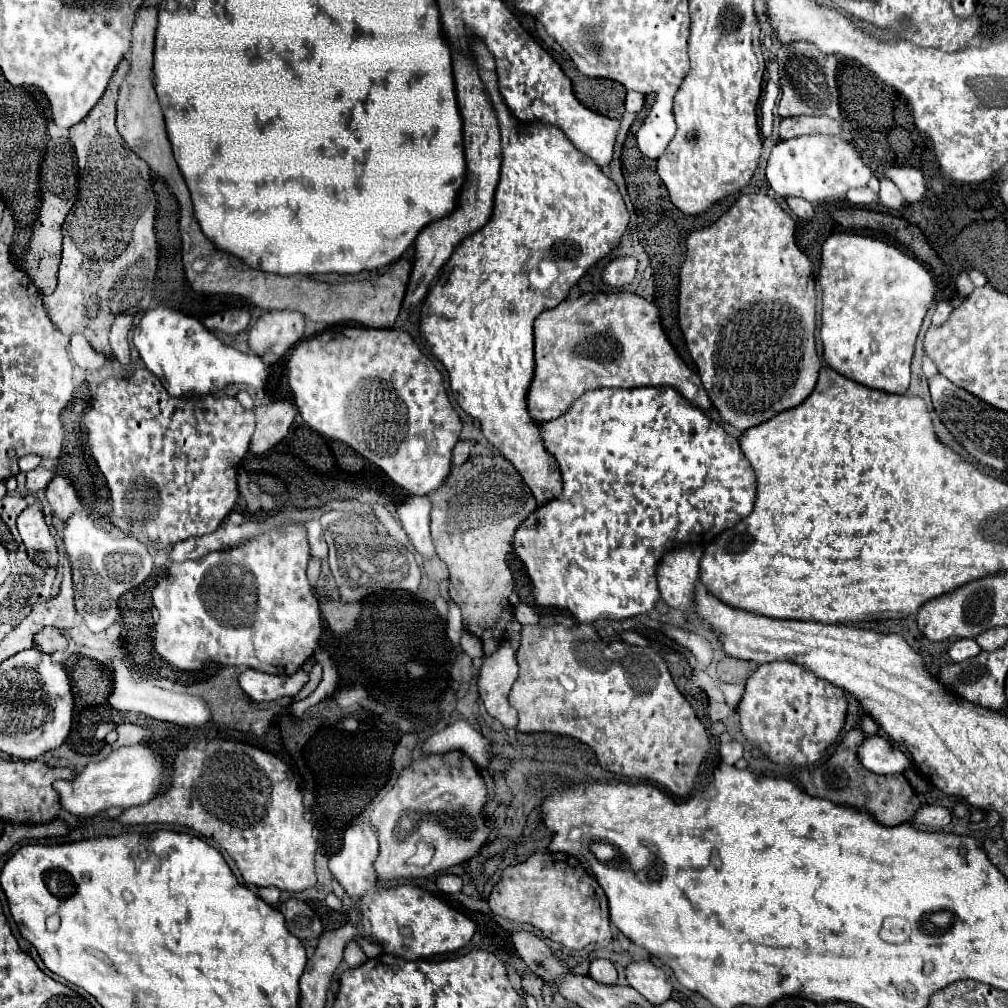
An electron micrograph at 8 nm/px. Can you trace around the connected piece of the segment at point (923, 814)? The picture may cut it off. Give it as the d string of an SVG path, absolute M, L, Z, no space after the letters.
M924 805L916 811L916 817L912 817L912 825L922 825L932 831L942 831L952 821L950 811L938 805Z

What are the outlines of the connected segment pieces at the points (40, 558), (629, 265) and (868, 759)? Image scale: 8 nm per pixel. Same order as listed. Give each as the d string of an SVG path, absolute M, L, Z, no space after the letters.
M28 505L18 517L18 531L30 559L40 567L56 567L58 553L54 537L44 521L44 511L38 505Z
M618 257L608 263L602 273L602 281L610 287L624 287L634 281L638 261L634 257Z
M880 735L866 737L858 749L858 757L866 769L882 775L904 773L910 767L908 757Z

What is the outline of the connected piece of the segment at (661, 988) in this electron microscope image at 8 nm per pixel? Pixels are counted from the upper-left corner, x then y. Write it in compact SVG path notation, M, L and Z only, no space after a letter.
M634 961L626 967L626 979L640 995L652 1003L664 1003L672 995L672 981L666 971L650 961Z

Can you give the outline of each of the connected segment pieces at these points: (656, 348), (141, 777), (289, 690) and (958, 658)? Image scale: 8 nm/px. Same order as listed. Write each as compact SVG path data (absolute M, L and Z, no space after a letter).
M630 291L584 293L578 299L566 299L558 307L540 313L534 321L534 359L536 369L534 381L528 389L528 411L536 421L542 423L562 415L588 389L600 387L672 387L702 411L712 409L700 377L690 371L690 367L678 357L666 339L656 305Z
M144 743L120 747L112 751L104 761L90 763L74 781L56 781L54 789L60 793L60 803L64 809L78 817L92 817L94 813L106 811L110 807L132 807L148 803L158 797L162 787L164 759Z
M248 669L238 677L238 683L254 703L268 703L278 697L292 697L294 693L300 693L308 683L308 673L298 669L294 675L268 675Z
M958 639L958 641L954 641L950 645L948 655L950 655L950 659L954 663L962 663L962 661L966 661L970 657L976 657L980 651L982 649L980 649L980 645L974 639Z

